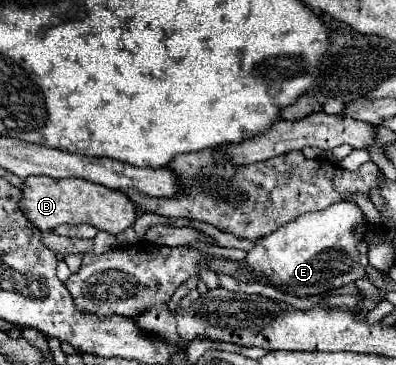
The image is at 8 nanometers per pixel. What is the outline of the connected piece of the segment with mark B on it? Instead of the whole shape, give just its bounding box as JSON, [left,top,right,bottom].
[20,177,136,235]

